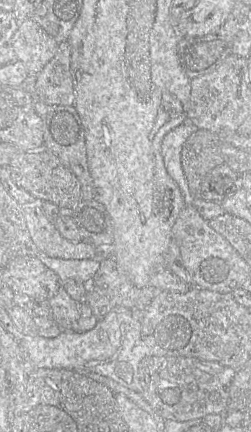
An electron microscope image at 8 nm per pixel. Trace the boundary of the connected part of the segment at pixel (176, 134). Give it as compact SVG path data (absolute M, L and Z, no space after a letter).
M186 118L185 121L176 128L169 131L162 140L161 154L165 169L169 176L179 187L185 204L192 203L192 195L184 176L181 165L181 151L188 137L197 130L192 122Z

